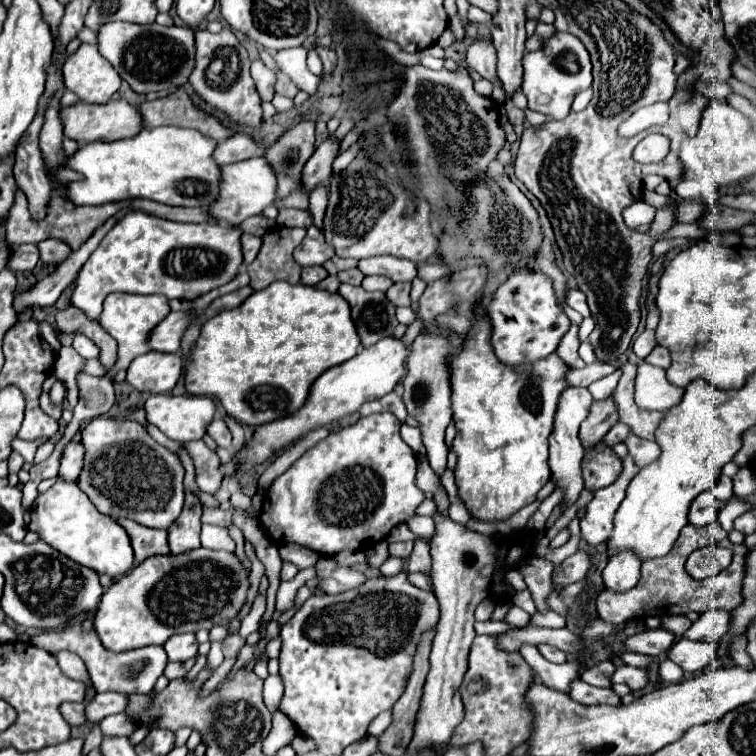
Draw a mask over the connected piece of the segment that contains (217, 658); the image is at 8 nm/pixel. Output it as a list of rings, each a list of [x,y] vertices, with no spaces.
[[[210,642],[210,652],[208,652],[208,662],[206,668],[216,670],[222,664],[224,656],[222,656],[222,642]]]

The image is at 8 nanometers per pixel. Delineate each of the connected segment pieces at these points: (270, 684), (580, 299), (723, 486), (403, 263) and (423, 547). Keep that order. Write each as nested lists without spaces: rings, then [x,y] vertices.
[[[268,676],[264,680],[264,702],[266,702],[270,712],[278,710],[278,702],[280,702],[282,692],[284,692],[284,686],[282,686],[278,676]]]
[[[570,288],[570,290],[568,290],[566,304],[568,304],[570,308],[574,308],[576,312],[580,312],[584,318],[590,318],[590,310],[588,310],[588,304],[586,304],[586,296],[584,296],[584,292],[580,292],[578,288]]]
[[[720,476],[718,480],[716,480],[716,484],[714,484],[714,488],[712,488],[712,494],[718,498],[718,500],[728,500],[728,498],[732,498],[732,478],[728,478],[728,476]]]
[[[374,256],[358,262],[358,268],[370,276],[370,274],[382,274],[392,278],[394,282],[412,282],[416,276],[416,264],[404,258],[392,258],[392,256]]]
[[[416,540],[414,542],[414,550],[408,556],[408,572],[428,572],[430,570],[430,548],[424,540]]]

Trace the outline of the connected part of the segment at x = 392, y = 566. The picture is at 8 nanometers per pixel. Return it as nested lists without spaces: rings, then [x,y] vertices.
[[[388,558],[382,566],[380,566],[380,572],[384,574],[384,576],[394,576],[394,574],[398,574],[400,570],[402,570],[402,558]]]

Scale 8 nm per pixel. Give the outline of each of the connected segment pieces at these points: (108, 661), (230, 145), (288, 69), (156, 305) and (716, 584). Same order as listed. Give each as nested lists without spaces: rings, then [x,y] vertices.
[[[80,624],[68,626],[68,630],[50,630],[48,634],[38,634],[32,638],[34,646],[42,648],[42,640],[54,640],[54,648],[56,650],[70,650],[76,652],[90,674],[90,680],[96,688],[96,692],[122,692],[122,694],[148,694],[156,680],[162,676],[164,666],[166,666],[166,654],[162,646],[144,646],[144,648],[136,648],[132,652],[124,652],[124,654],[112,654],[108,650],[104,650],[104,646],[100,644],[100,640],[96,638],[96,632],[90,630],[88,634],[82,634]]]
[[[236,134],[236,136],[230,136],[228,140],[224,140],[216,146],[214,160],[222,166],[222,164],[234,164],[234,162],[240,162],[240,160],[262,156],[262,154],[264,154],[262,144],[254,142],[246,134]]]
[[[300,46],[300,48],[288,48],[288,50],[280,50],[274,60],[278,62],[280,70],[286,72],[296,84],[300,90],[308,92],[310,96],[314,96],[318,92],[318,84],[320,84],[320,78],[314,76],[308,66],[306,66],[306,50]]]
[[[114,292],[104,300],[104,312],[100,314],[100,324],[118,342],[118,360],[108,370],[108,374],[112,372],[112,378],[118,374],[118,370],[128,370],[130,362],[136,356],[150,352],[150,346],[148,346],[150,332],[166,318],[168,312],[170,312],[170,306],[168,306],[168,298],[164,296],[138,296],[138,294]]]
[[[718,522],[711,523],[704,528],[686,524],[684,530],[680,532],[680,538],[676,540],[676,546],[662,558],[650,558],[642,562],[642,578],[640,582],[626,590],[626,592],[616,592],[616,590],[604,590],[598,598],[596,598],[596,612],[602,620],[612,622],[612,624],[624,624],[630,618],[646,618],[652,614],[658,616],[666,616],[666,614],[688,614],[688,612],[698,612],[702,614],[704,610],[710,608],[726,608],[726,610],[734,610],[742,604],[742,578],[744,578],[744,556],[748,554],[746,546],[736,546],[728,540],[728,548],[732,550],[732,562],[726,570],[722,570],[720,574],[716,574],[714,578],[706,578],[706,580],[694,580],[688,576],[688,572],[684,570],[684,562],[686,558],[702,546],[710,546],[714,544],[714,540],[721,541],[724,537],[728,537]]]

